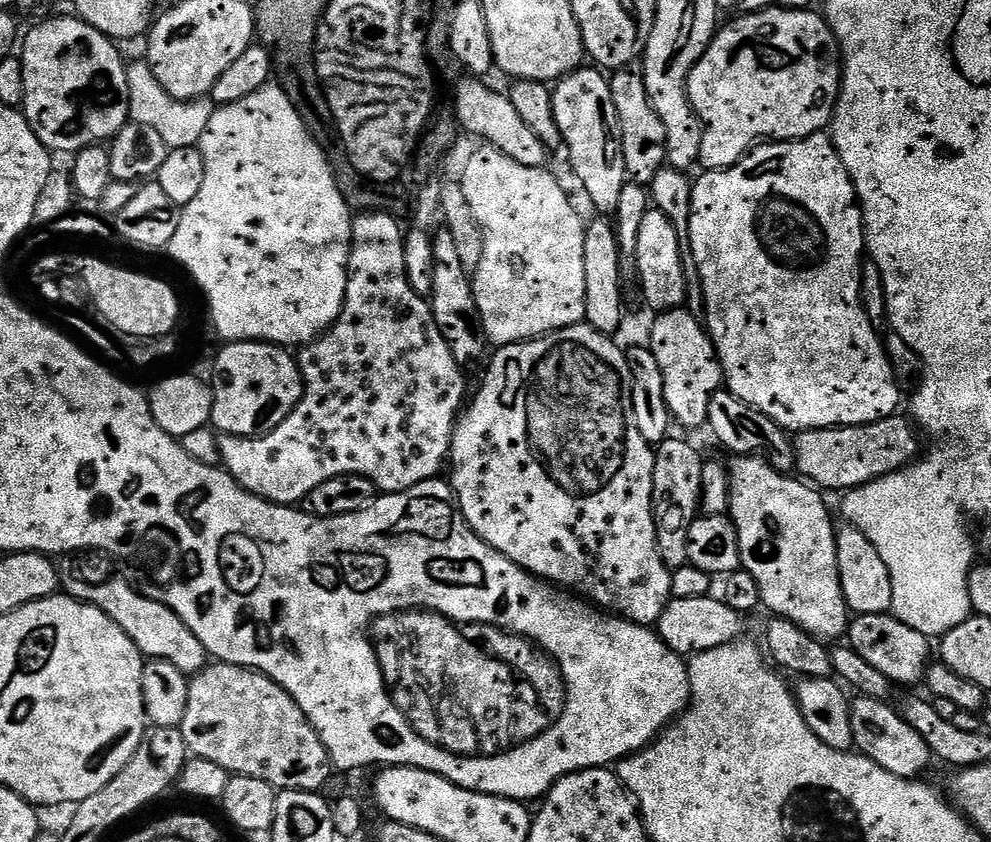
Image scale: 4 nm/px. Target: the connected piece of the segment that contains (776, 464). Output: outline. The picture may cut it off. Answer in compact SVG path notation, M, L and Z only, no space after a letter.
M721 390L714 393L708 410L707 427L712 428L717 442L725 444L737 457L760 457L780 473L788 474L793 471L792 440L786 435L785 429L766 418L766 414L755 412L753 408L743 404L731 392Z

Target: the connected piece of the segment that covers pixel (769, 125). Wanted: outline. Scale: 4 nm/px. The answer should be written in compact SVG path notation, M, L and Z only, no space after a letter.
M773 6L765 8L761 12L750 12L740 14L737 20L732 20L728 25L721 27L716 35L712 37L712 41L708 43L708 49L702 54L702 58L692 68L692 73L688 75L688 100L692 104L692 109L696 111L696 116L700 119L700 126L704 129L702 134L702 146L700 147L699 167L704 170L719 170L721 168L732 168L740 160L743 160L748 155L753 146L759 145L761 142L779 142L781 140L805 140L807 136L812 136L815 132L824 132L832 123L832 114L836 111L836 100L840 97L840 77L842 75L842 57L840 55L840 45L836 42L836 36L832 33L832 28L829 26L827 19L823 15L820 16L816 10L805 10L802 8L786 8L783 6Z

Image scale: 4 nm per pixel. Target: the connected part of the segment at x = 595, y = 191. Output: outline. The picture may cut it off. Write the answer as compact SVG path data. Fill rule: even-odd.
M577 69L569 73L551 89L551 119L556 119L556 128L570 152L572 168L587 187L597 211L612 214L618 206L623 186L628 182L625 158L622 154L621 130L617 107L609 79L599 69Z

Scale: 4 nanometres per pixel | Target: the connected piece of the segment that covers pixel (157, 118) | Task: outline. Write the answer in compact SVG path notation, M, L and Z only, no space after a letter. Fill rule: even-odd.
M140 60L127 67L127 90L129 119L140 125L150 126L157 131L168 148L195 147L206 130L206 125L215 112L215 107L207 99L181 101L174 99L154 78L147 61Z

